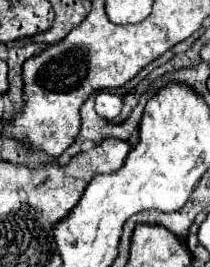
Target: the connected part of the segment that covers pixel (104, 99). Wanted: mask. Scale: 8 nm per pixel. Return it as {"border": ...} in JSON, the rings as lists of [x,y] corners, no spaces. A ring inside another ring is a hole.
{"border":[[[101,92],[95,98],[95,112],[105,118],[105,120],[113,120],[119,112],[121,112],[121,96],[117,94],[109,94],[109,92]]]}

